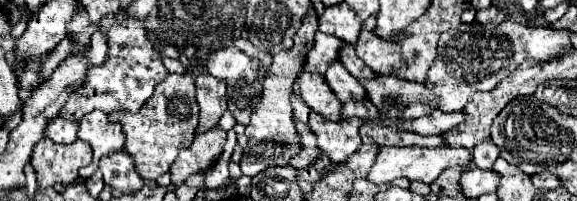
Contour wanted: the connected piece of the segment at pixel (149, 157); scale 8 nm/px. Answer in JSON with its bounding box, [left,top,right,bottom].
[110,75,198,179]

